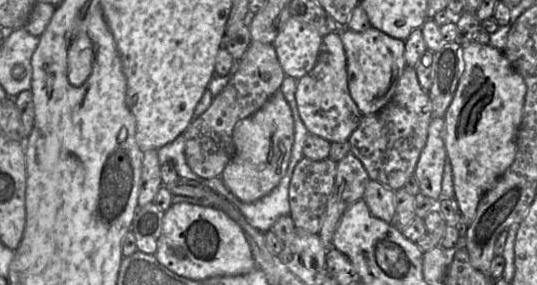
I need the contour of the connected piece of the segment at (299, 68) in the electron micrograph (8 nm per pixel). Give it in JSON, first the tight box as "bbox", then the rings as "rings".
{"bbox":[272,17,322,80],"rings":[[[290,17],[272,45],[286,74],[296,80],[308,74],[316,65],[322,38],[318,31]]]}

